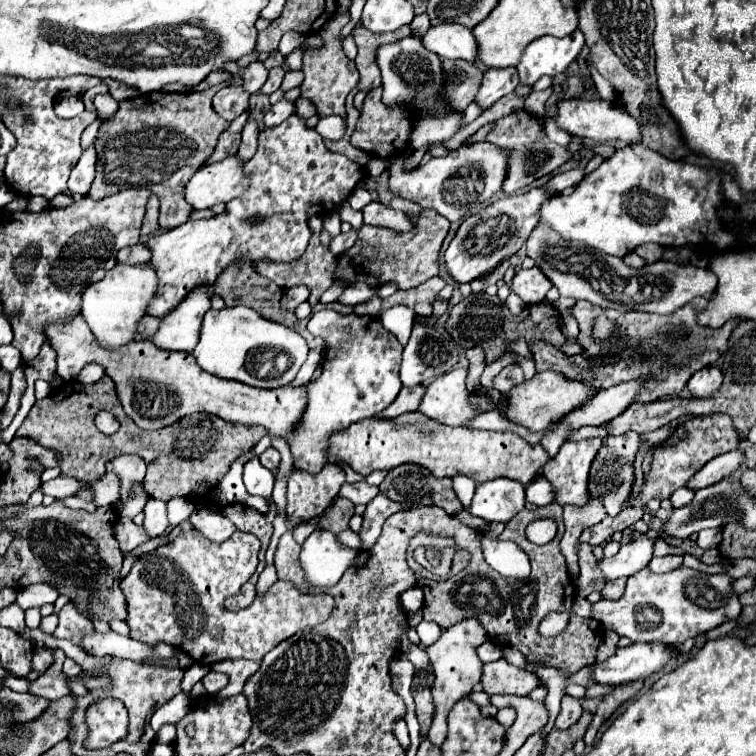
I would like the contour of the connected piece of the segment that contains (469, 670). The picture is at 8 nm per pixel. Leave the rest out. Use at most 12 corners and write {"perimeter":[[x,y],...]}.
{"perimeter":[[466,619],[424,647],[436,681],[428,737],[444,743],[446,717],[482,679],[476,647],[488,641]]}

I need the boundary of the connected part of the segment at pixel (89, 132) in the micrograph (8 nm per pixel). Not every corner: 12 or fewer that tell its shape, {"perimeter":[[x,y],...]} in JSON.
{"perimeter":[[108,117],[98,119],[82,133],[82,147],[94,143],[96,131],[100,127],[100,121]]}

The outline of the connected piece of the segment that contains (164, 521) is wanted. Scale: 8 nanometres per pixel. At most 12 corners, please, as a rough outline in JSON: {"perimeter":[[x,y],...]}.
{"perimeter":[[150,499],[144,507],[144,527],[158,537],[168,527],[166,503]]}

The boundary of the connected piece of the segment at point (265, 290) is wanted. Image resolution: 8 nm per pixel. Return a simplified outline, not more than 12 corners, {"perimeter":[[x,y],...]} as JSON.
{"perimeter":[[249,261],[240,273],[224,271],[214,291],[232,305],[252,307],[288,327],[280,309],[284,291],[256,273]]}

